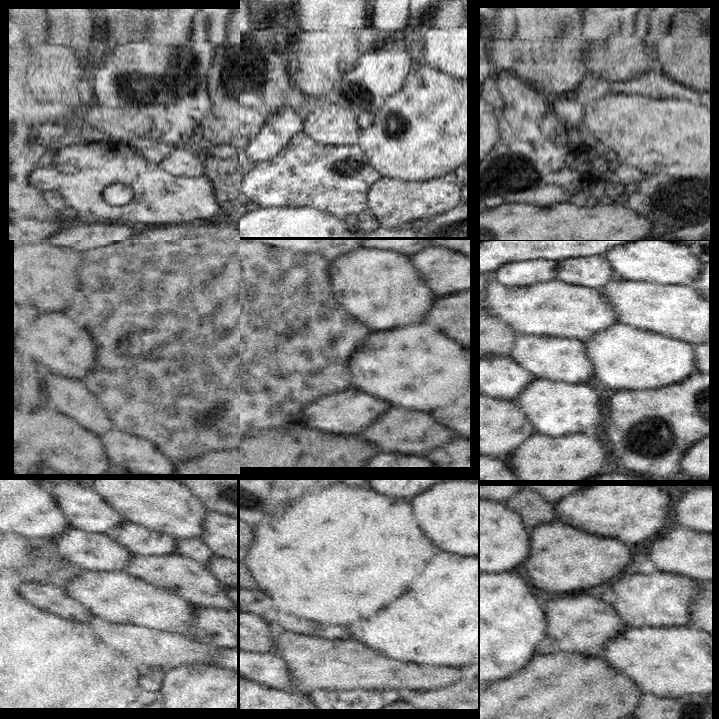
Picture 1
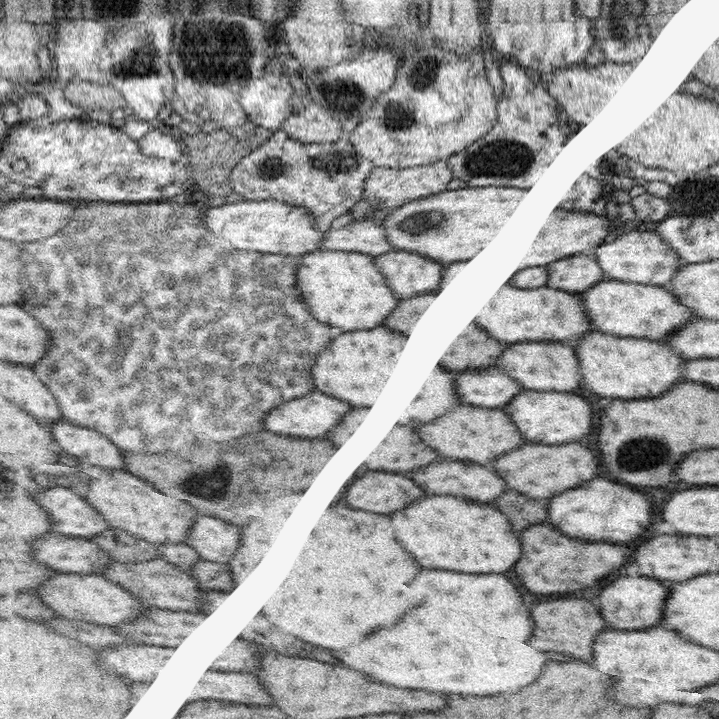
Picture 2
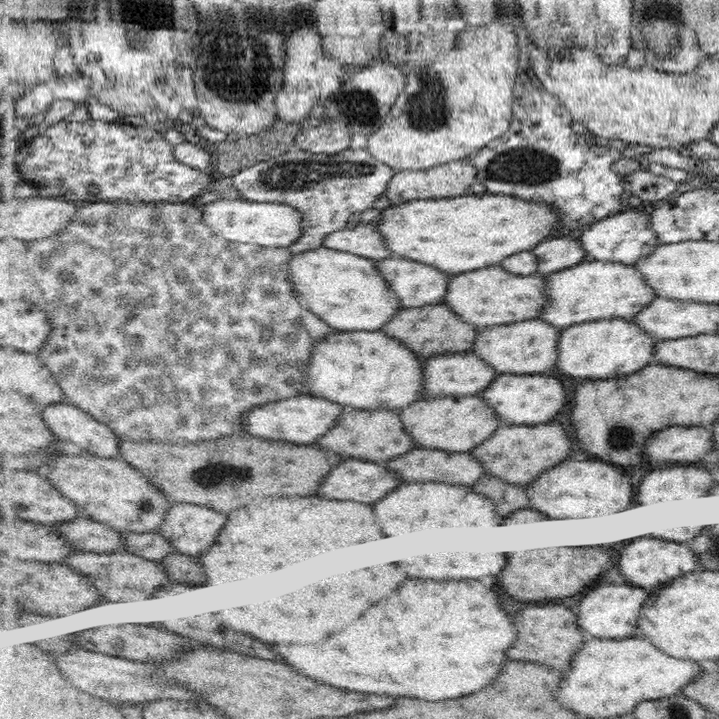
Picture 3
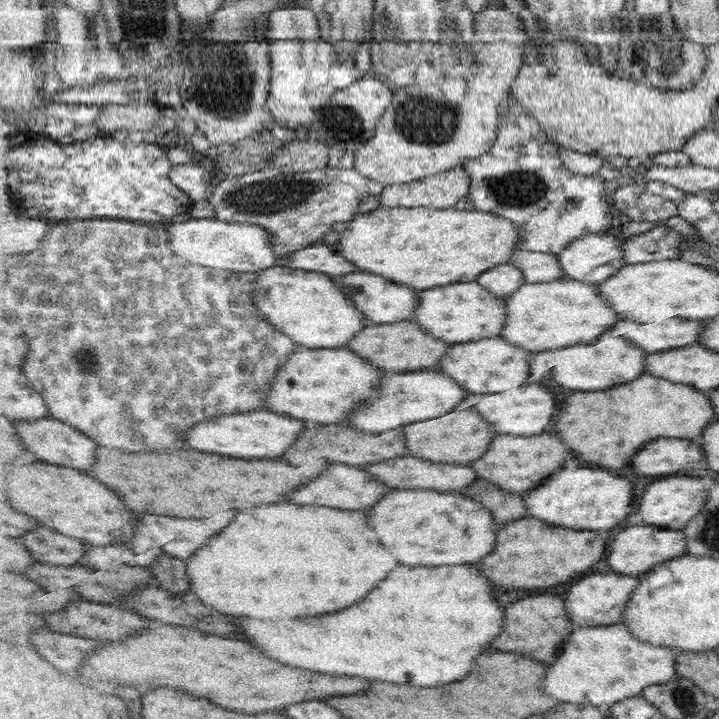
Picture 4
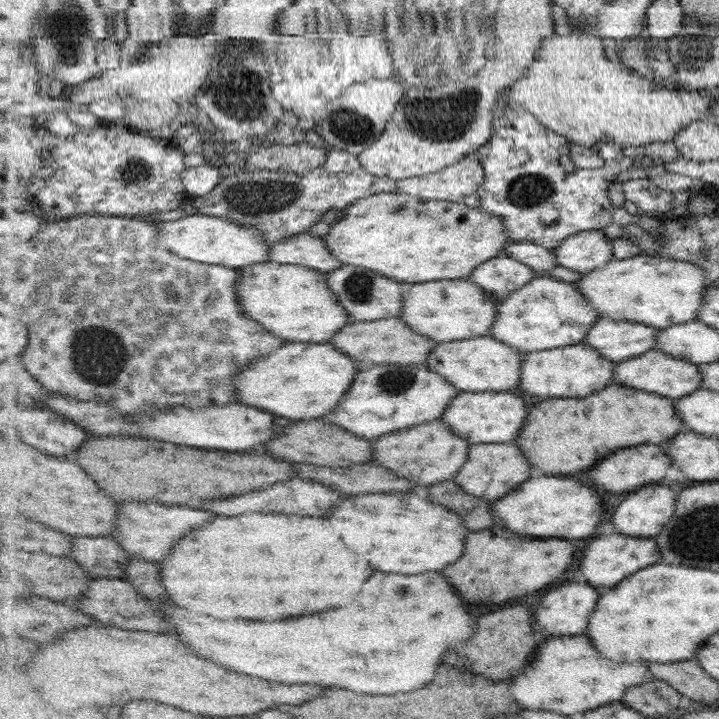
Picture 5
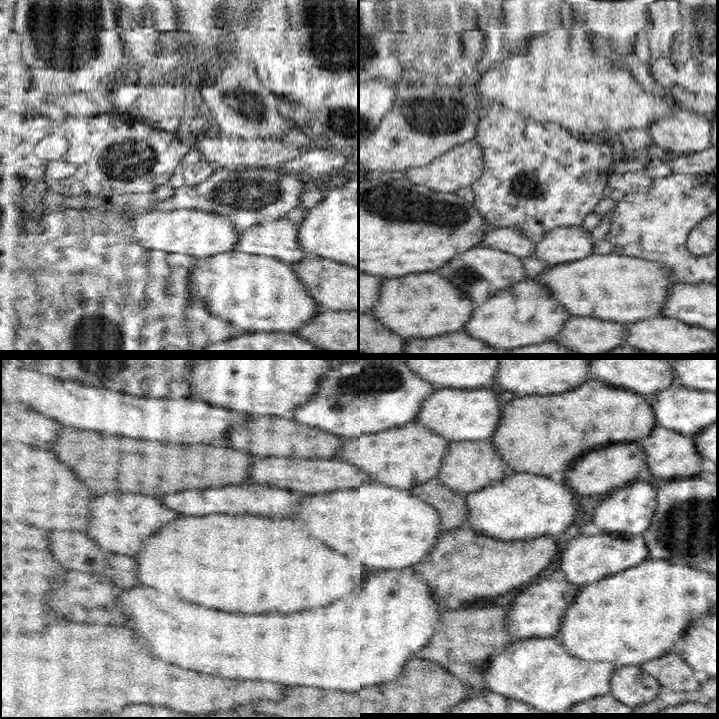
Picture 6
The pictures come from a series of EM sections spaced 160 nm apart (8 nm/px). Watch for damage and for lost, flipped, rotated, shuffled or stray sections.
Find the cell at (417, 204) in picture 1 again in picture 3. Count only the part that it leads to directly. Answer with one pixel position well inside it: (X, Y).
(454, 179)

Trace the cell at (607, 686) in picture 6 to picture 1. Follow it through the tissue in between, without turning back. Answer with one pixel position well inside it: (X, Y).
(665, 661)

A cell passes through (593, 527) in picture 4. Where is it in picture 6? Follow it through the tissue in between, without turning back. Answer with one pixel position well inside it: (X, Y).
(522, 507)

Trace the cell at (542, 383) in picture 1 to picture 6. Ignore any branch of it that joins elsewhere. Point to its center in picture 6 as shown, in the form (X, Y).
(458, 414)

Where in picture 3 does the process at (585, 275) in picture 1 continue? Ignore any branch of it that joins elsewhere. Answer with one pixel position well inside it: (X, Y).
(557, 254)

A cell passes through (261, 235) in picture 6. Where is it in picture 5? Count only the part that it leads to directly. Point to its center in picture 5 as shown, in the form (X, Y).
(307, 250)

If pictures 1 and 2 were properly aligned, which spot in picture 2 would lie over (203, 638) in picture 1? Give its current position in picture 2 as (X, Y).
(232, 665)

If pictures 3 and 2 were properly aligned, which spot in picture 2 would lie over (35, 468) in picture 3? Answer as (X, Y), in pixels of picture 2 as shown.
(45, 482)

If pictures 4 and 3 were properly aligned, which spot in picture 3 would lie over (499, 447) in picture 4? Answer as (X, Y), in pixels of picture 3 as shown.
(486, 440)

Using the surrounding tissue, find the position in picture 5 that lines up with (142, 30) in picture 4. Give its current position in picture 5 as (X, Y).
(153, 25)

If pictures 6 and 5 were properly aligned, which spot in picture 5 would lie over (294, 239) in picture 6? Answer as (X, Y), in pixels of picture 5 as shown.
(297, 249)

